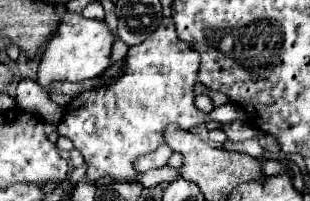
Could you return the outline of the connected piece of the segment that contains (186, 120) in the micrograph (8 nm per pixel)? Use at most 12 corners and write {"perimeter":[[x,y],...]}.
{"perimeter":[[173,20],[129,50],[115,82],[65,106],[57,132],[103,176],[163,128],[245,120],[233,104],[195,108],[197,52]]}

